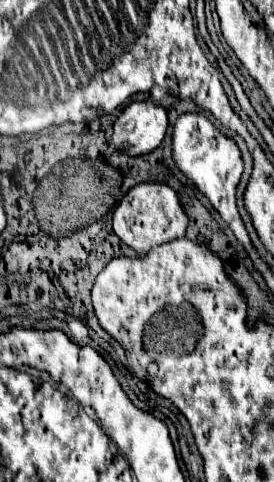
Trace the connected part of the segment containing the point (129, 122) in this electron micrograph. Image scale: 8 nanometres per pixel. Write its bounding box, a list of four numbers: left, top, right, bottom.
[108,101,168,155]

